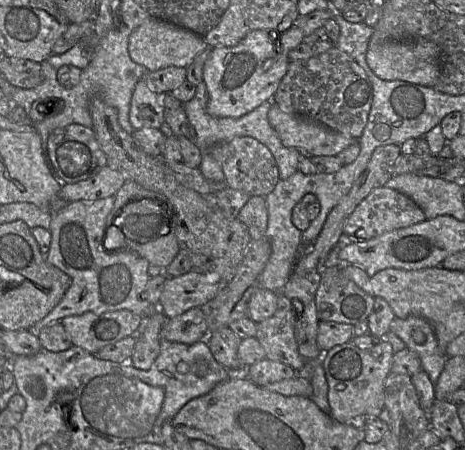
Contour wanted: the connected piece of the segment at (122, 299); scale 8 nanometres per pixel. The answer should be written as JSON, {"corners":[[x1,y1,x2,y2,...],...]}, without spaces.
{"corners":[[114,196,96,201,75,201,60,210,51,210,53,216,49,231,52,239,45,252,47,262,59,268,71,278,71,285,60,302,30,331,36,333,43,327,59,323,63,318,87,312,102,314,110,311,128,310,150,318,159,312,159,306,144,299,144,291,150,279,150,263,128,250,107,251,104,238,108,228,107,218,113,209]]}

